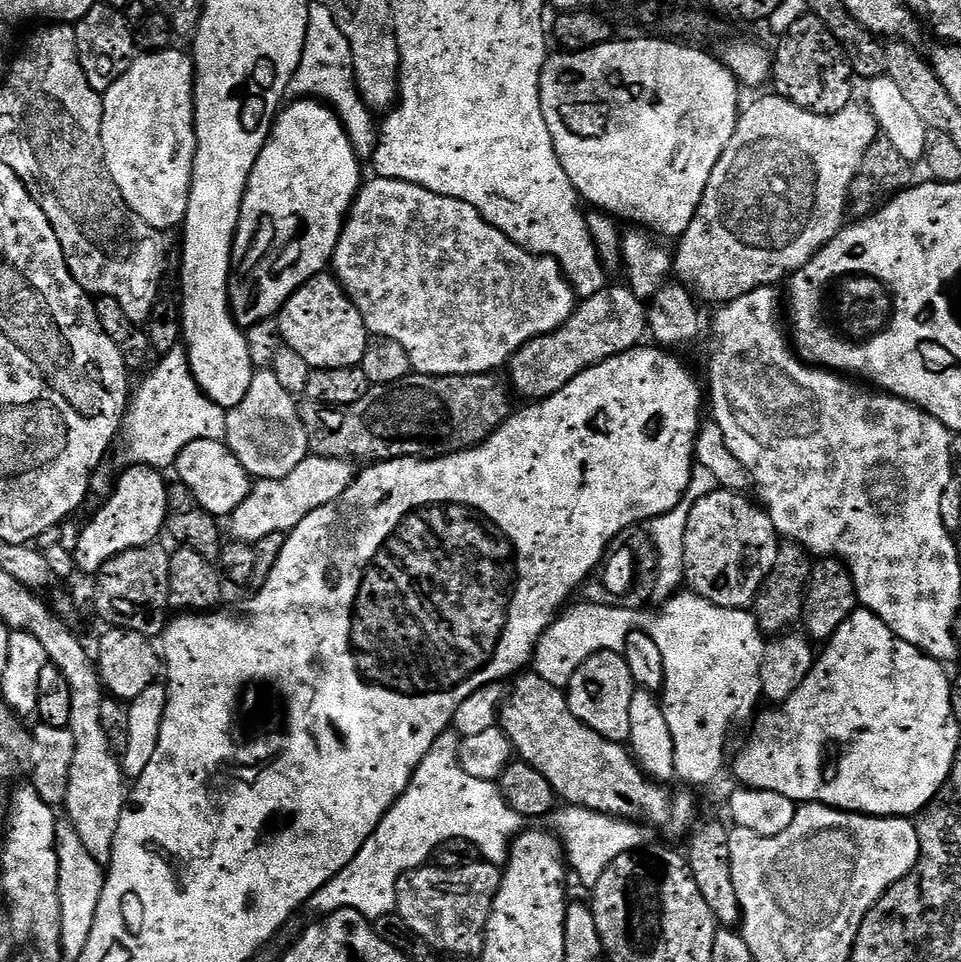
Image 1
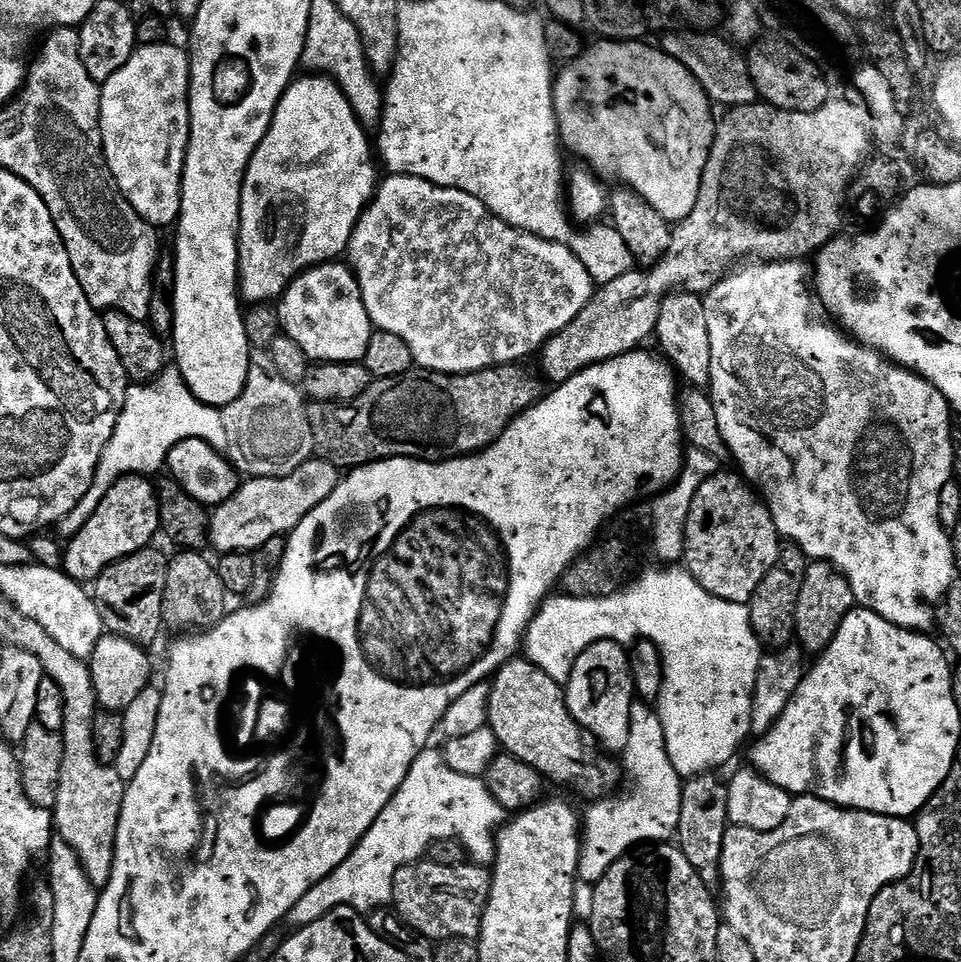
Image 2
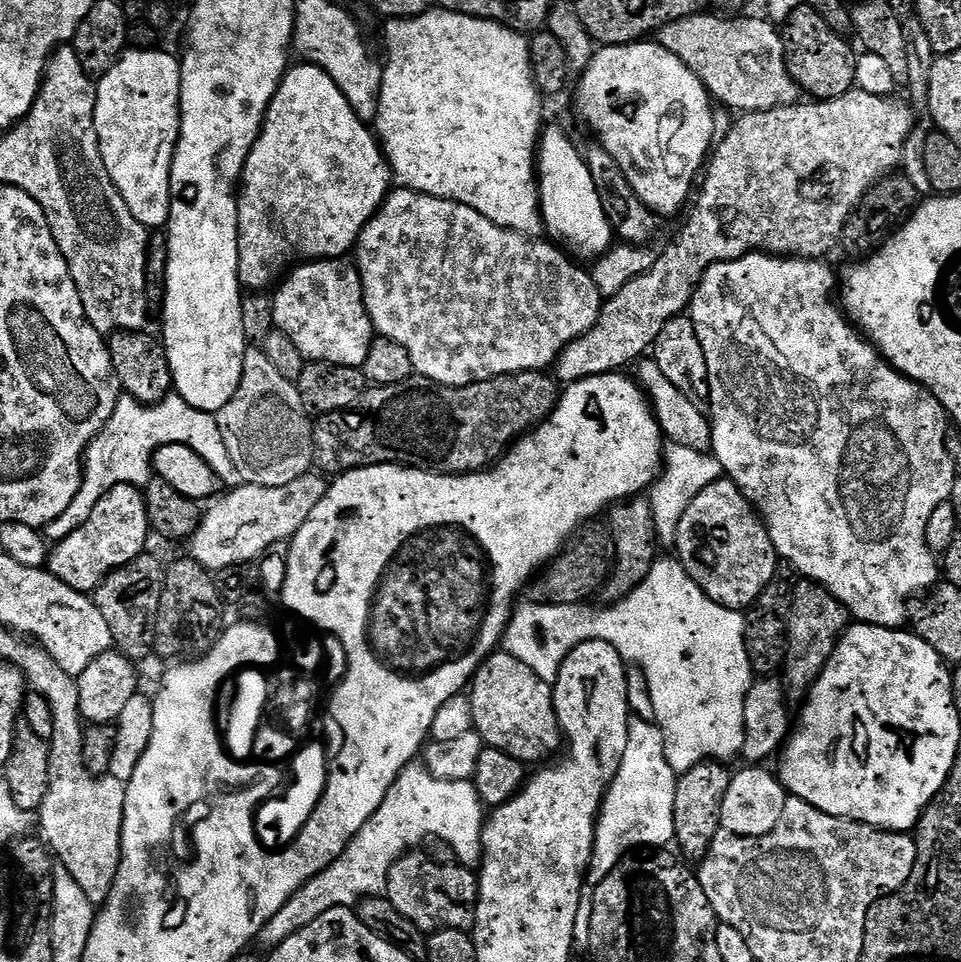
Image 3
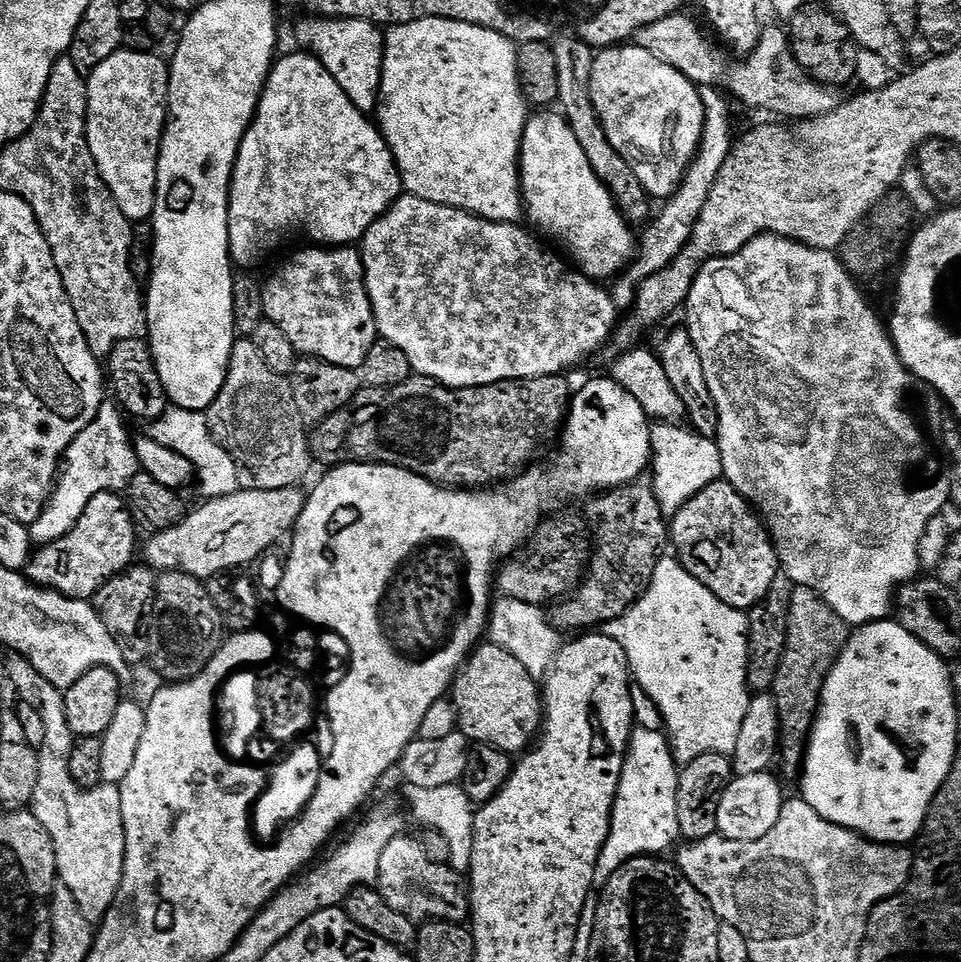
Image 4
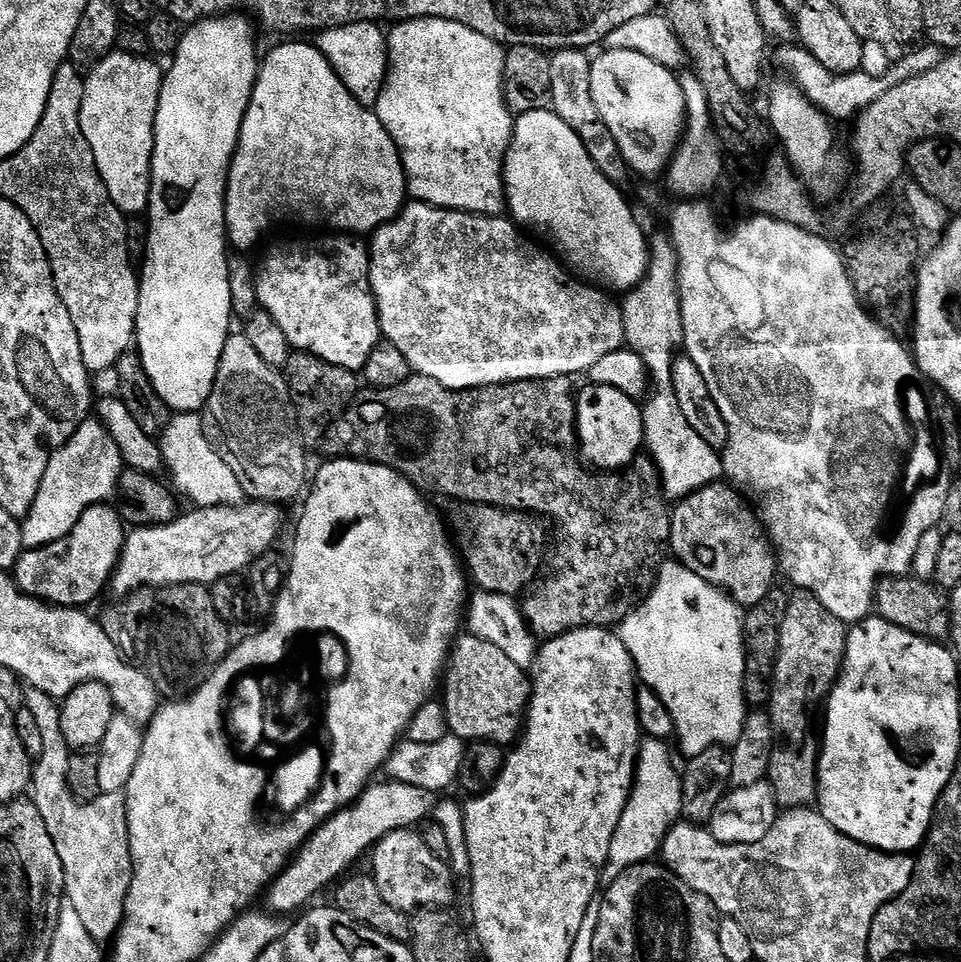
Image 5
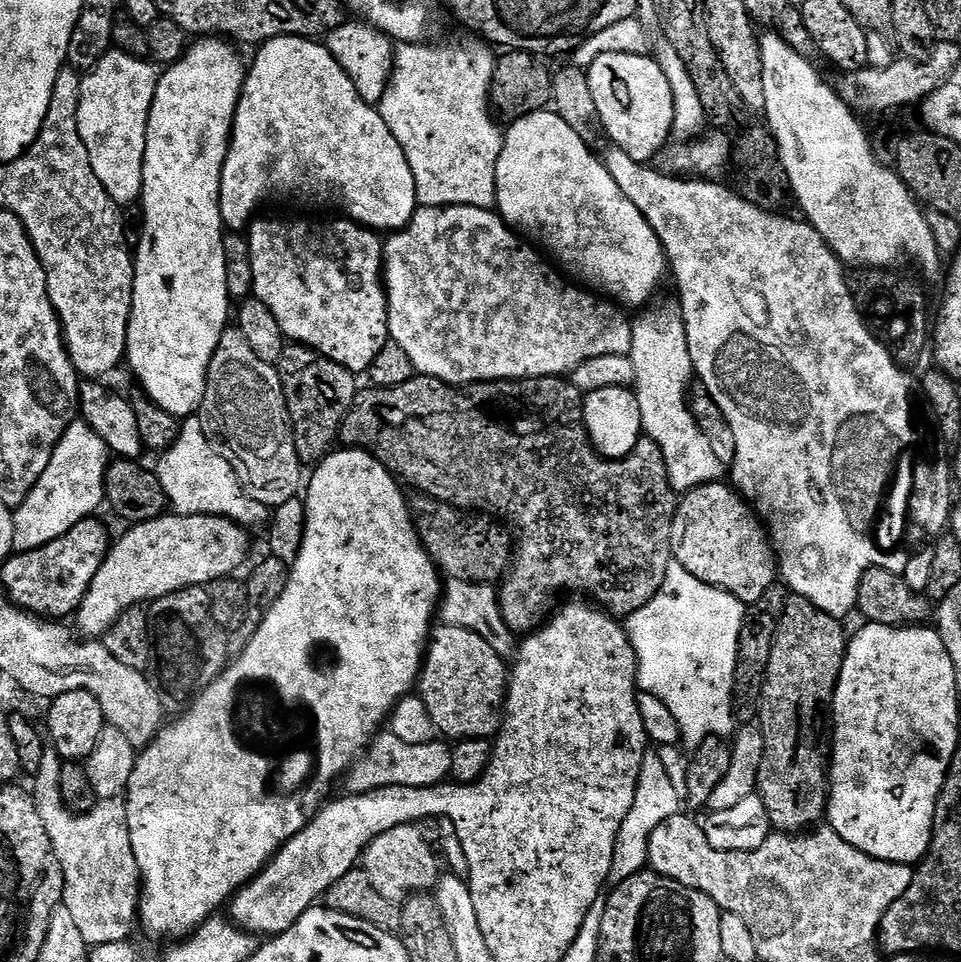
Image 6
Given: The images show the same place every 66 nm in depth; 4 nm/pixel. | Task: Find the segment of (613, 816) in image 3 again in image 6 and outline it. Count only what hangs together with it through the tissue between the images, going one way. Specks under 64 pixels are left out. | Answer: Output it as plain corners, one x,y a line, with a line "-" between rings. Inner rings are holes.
649,754
644,757
642,770
638,774
634,806
630,806
630,814
622,822
622,830
618,830
618,838
614,842
614,858
610,866
608,884
615,886
626,882
634,874
648,868
648,851
650,850
650,834
666,822
666,818
677,815
682,808
682,797
674,790
670,777
662,766
662,758
658,754

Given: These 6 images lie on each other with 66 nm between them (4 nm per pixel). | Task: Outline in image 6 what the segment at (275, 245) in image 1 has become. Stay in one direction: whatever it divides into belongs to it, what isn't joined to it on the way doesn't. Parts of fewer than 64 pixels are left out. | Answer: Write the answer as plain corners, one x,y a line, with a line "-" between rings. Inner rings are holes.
279,36
259,45
256,61
250,64
244,78
244,88
240,92
240,101
236,107
236,117
232,123
232,141
228,144
226,162
222,166
220,179
220,217
228,232
243,233
257,219
263,204
280,204
283,200
297,200
300,204
329,204
332,208
341,208
343,215
349,220
371,228
381,234
400,232
407,227
416,214
416,183
414,170
410,170
410,162
406,162
406,154
402,154
402,146
398,146
398,138
390,134
390,126
380,117
373,105
367,104
358,94
358,86
350,82
350,74
338,66
334,54
323,43
303,36

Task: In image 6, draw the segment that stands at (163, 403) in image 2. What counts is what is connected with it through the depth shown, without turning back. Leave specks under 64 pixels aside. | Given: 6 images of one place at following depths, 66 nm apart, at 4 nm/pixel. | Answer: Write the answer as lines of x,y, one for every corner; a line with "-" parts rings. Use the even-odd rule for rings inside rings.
77,418
62,434
50,466
42,470
42,478
30,490
23,504
14,512
14,546
16,552
32,552
35,548
62,538
78,522
89,519
99,504
105,503
104,472
110,463
106,442
94,434
94,430
83,418
-
188,418
180,425
178,442
159,457
158,475
166,490
171,511
177,516
224,516
249,530
255,524
267,525
270,510
262,502
251,500
230,462
210,446
199,418

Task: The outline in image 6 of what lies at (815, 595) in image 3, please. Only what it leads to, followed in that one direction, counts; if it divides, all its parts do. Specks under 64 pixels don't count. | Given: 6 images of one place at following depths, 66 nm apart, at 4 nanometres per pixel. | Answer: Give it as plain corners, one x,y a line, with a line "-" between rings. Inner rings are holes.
789,595
786,610
778,622
776,641
770,650
770,666
762,686
758,726
764,739
764,757
758,770
756,792
766,806
773,829
785,834
800,834
825,819
828,807
830,771
830,709
842,674
849,637
839,619
814,606
806,598

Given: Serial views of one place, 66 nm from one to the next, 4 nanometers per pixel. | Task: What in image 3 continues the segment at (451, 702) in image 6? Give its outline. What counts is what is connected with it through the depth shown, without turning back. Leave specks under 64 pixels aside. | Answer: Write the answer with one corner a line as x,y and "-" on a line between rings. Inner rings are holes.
497,650
472,677
467,693
472,711
472,727
489,748
510,754
525,766
548,762
562,745
560,723
552,704
553,685
542,682
530,666
518,662
510,653

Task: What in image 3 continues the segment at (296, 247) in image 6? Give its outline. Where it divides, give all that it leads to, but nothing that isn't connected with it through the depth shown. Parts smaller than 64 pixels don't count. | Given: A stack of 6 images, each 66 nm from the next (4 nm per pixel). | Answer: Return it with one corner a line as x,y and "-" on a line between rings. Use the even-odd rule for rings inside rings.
341,258
314,260
293,267
279,281
272,296
272,309
274,327
292,339
294,346
302,350
305,361
321,360
363,369
366,354
370,354
374,329
366,310
360,269
355,263

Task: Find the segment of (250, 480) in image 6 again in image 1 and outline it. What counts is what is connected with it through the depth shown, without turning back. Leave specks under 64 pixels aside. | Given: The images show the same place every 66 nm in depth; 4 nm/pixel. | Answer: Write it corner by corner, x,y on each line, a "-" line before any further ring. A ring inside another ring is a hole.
271,370
253,371
250,390
246,390
246,398
238,402
238,406
227,409
226,434
224,440
228,448
238,458
238,462
256,480
277,480
286,478
298,462
308,457
308,428
304,425
297,397
291,396
274,378

